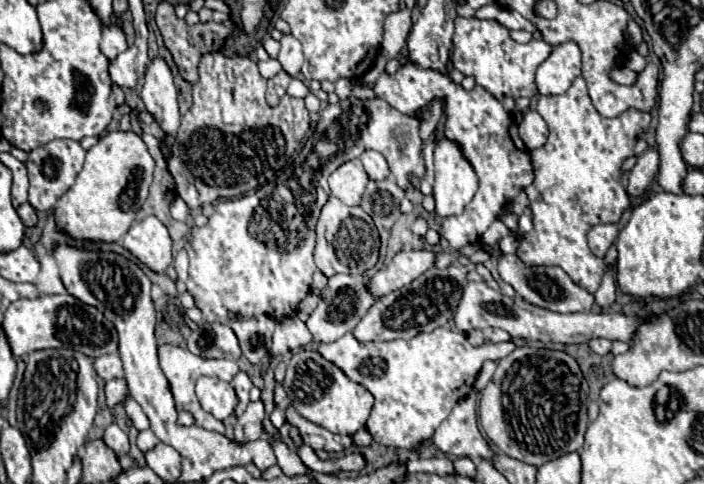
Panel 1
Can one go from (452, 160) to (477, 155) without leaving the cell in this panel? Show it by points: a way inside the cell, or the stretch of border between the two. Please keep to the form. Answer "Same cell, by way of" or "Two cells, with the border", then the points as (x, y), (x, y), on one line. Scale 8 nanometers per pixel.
Two cells, with the border (442, 136), (458, 143), (459, 148), (462, 150), (463, 158), (466, 158), (467, 162), (471, 163), (473, 170), (477, 173), (478, 190), (474, 196)

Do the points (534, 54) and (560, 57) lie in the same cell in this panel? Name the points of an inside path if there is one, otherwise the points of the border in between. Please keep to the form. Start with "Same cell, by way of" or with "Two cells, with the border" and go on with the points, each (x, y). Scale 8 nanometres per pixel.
Two cells, with the border (538, 96), (538, 88), (536, 87), (536, 71), (537, 68), (549, 57), (549, 54), (551, 54), (552, 46)

